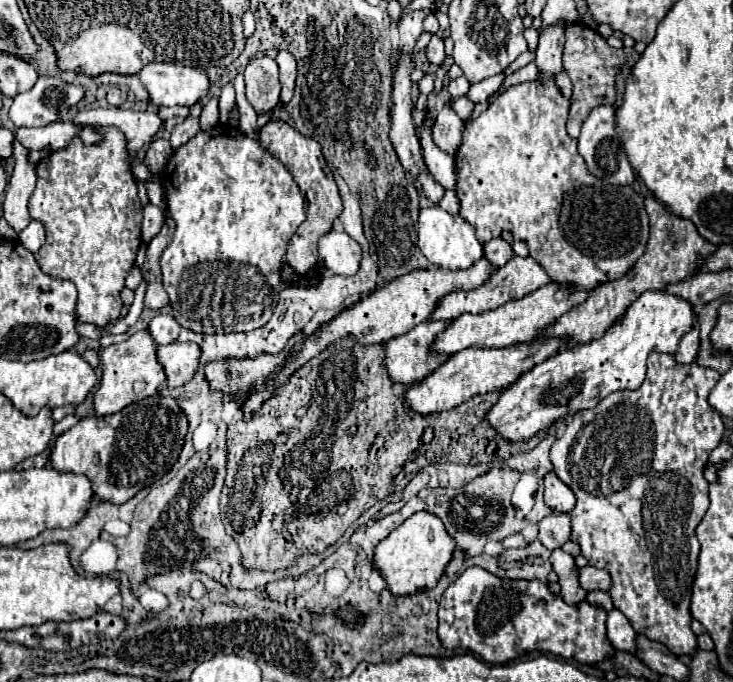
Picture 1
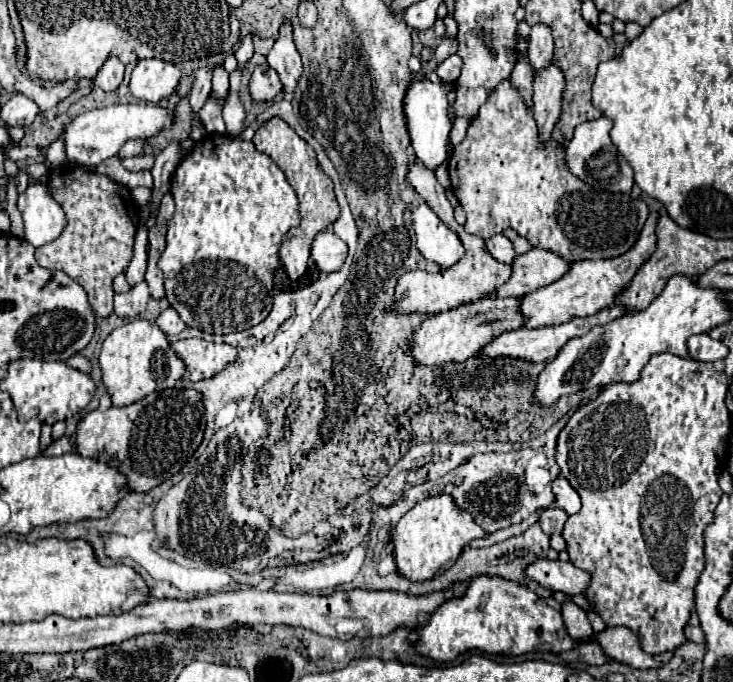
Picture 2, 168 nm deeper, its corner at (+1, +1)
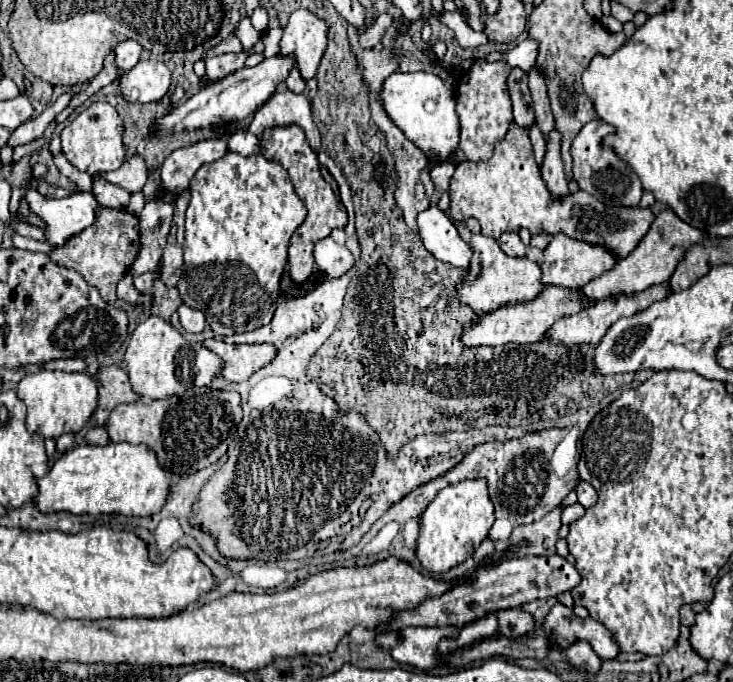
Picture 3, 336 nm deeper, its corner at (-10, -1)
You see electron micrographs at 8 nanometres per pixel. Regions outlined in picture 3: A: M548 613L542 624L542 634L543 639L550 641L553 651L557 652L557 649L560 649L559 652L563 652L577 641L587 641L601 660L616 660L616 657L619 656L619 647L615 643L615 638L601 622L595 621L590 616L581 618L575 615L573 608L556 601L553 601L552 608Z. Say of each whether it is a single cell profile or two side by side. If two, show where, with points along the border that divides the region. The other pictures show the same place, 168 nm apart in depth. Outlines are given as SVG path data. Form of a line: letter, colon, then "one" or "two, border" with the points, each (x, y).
A: one

